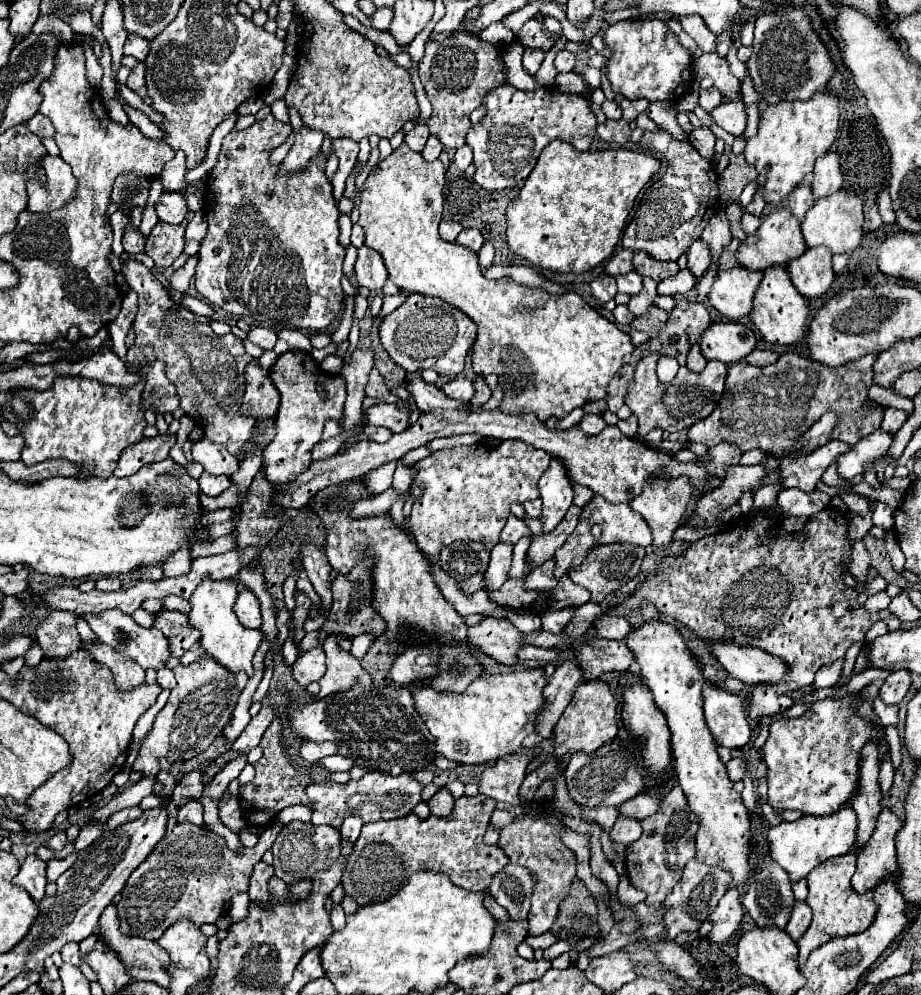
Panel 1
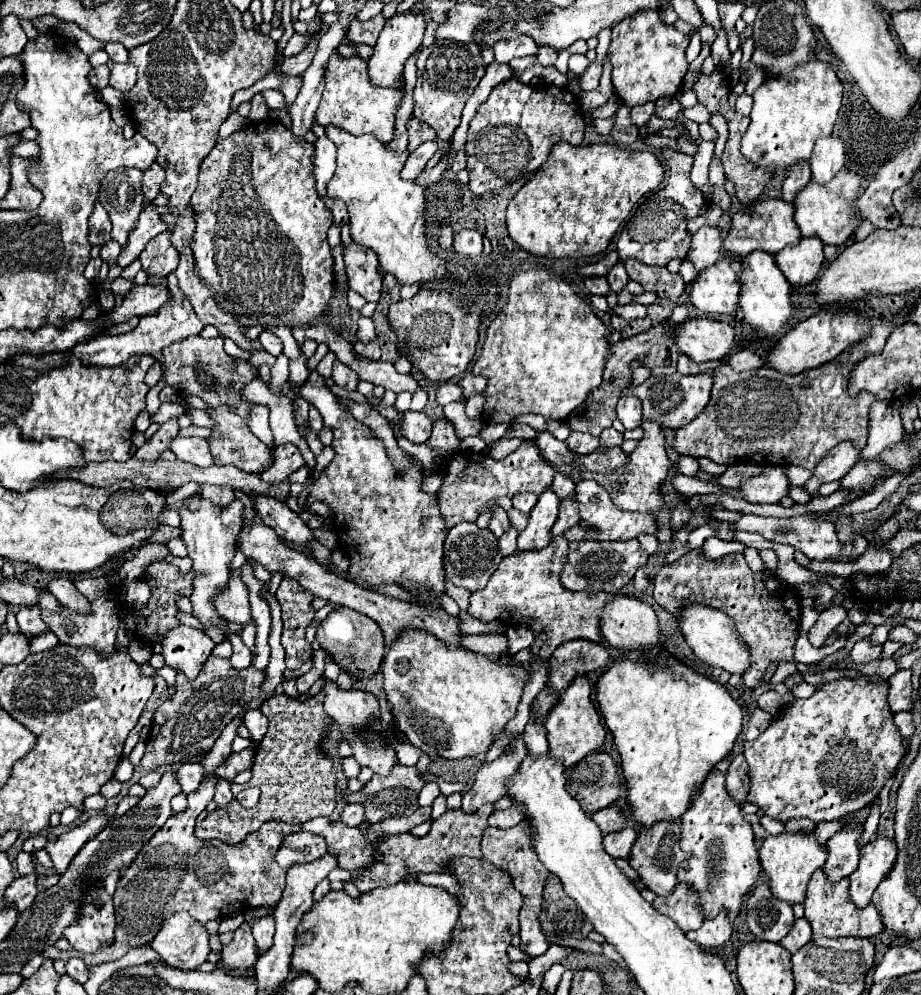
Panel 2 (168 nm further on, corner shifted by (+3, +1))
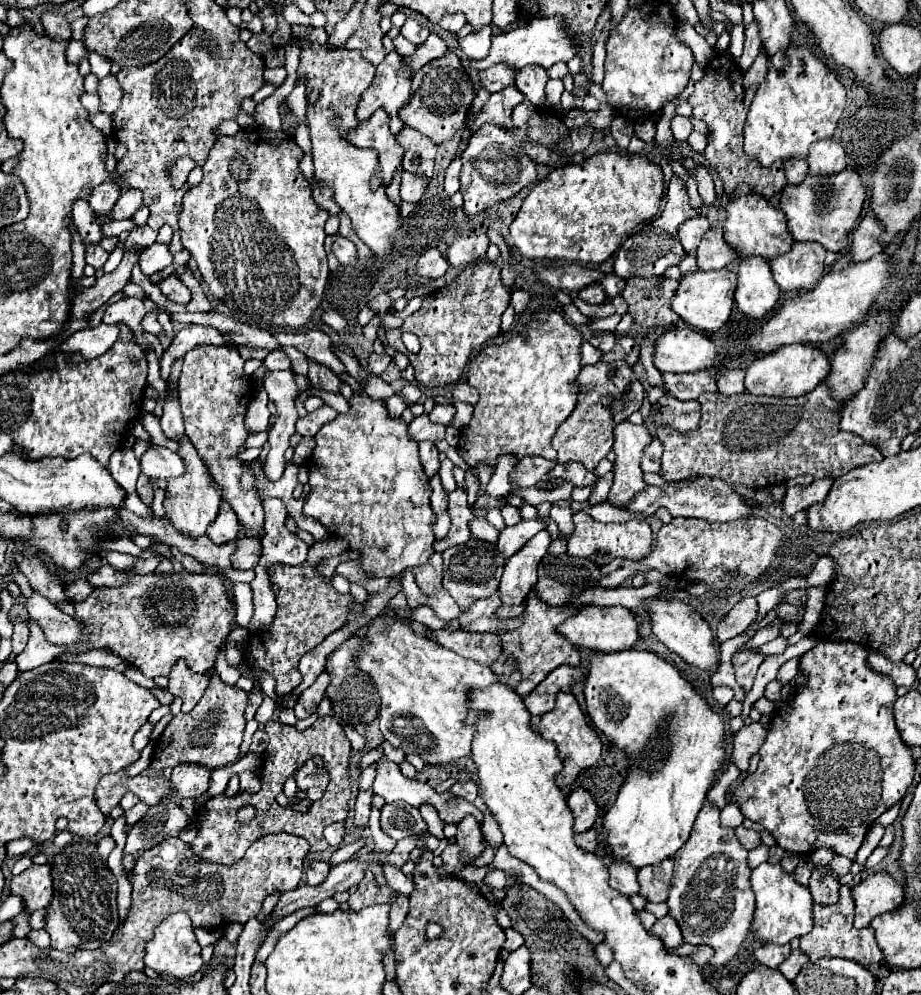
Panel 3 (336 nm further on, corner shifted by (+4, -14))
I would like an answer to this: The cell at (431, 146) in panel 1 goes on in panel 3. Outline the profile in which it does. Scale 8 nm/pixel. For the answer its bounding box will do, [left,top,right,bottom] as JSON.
[400,171,428,203]

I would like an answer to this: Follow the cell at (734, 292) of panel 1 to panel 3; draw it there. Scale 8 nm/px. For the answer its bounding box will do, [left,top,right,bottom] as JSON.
[672,269,736,331]

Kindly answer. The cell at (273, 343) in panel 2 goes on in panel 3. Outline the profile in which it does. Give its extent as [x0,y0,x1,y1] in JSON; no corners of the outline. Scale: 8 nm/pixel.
[264,349,290,371]

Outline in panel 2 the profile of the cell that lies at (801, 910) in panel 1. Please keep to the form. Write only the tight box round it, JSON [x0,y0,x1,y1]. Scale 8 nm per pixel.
[779,918,811,954]

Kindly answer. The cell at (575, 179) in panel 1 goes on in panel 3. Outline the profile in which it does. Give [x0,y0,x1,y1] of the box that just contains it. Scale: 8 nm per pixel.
[510,153,662,265]

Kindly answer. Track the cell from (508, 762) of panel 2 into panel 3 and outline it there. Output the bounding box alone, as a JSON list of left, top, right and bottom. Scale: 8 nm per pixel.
[456,815,484,863]

